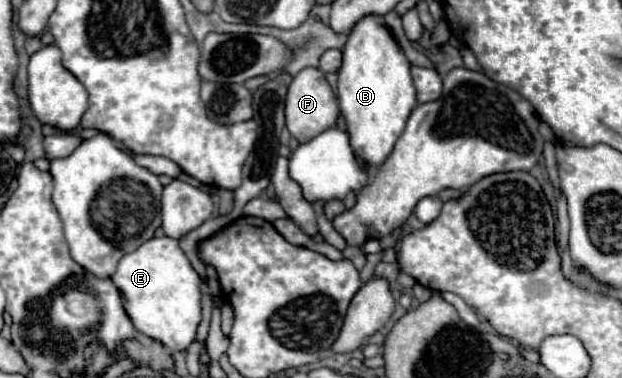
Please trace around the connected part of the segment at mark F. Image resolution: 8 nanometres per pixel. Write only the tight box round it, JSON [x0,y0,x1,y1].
[285,67,339,143]

